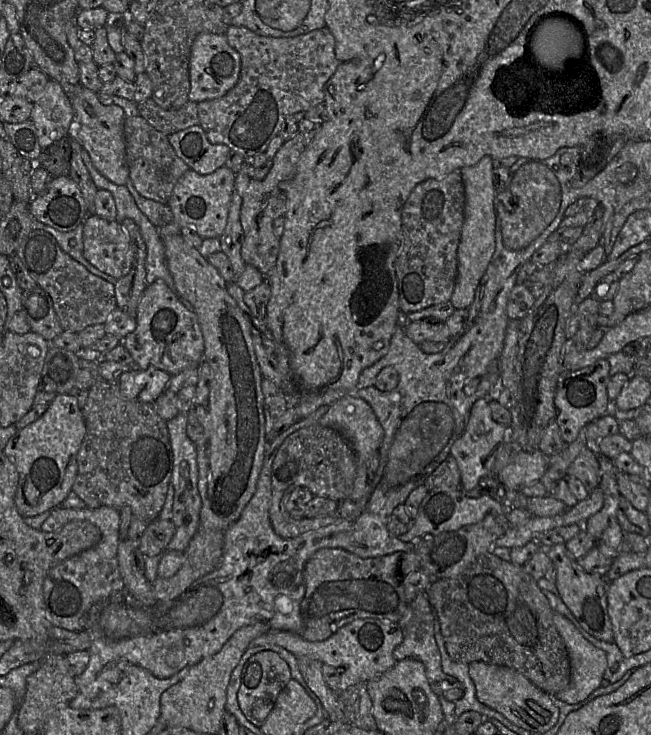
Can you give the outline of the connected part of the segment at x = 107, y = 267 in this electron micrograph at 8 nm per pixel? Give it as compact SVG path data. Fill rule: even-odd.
M88 213L83 221L83 256L98 270L122 278L134 261L133 245L121 222Z

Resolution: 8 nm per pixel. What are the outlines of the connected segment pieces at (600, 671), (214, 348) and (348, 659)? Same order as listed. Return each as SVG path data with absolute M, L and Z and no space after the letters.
M554 612L553 622L569 654L571 681L567 689L552 697L567 704L577 704L602 686L606 653L587 641L562 614Z
M181 234L163 237L162 242L176 294L193 306L198 318L204 339L204 359L209 363L212 371L207 399L200 405L194 405L196 417L203 427L202 437L194 443L198 465L197 488L201 498L199 526L184 551L184 562L177 573L170 578L157 577L152 582L157 600L167 601L180 596L195 580L211 573L219 566L222 559L224 532L239 518L256 490L267 442L264 397L261 389L263 377L256 360L249 321L229 295L226 281L197 248L188 243Z
M372 618L357 619L336 630L323 641L307 641L291 632L268 630L254 638L249 647L266 644L277 645L296 657L306 656L322 664L330 665L340 673L339 691L359 682L377 678L396 664L394 649L402 642L403 635L398 622Z

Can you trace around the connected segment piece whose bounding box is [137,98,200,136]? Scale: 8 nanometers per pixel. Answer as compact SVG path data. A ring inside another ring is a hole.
M152 98L138 104L139 115L152 127L169 136L178 131L200 124L198 108L195 102L188 101L177 110L165 110Z

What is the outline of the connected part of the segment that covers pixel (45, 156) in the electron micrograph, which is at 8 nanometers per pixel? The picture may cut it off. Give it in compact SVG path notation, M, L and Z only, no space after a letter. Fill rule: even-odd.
M71 136L63 137L42 149L37 166L45 169L53 178L69 176L71 160Z

